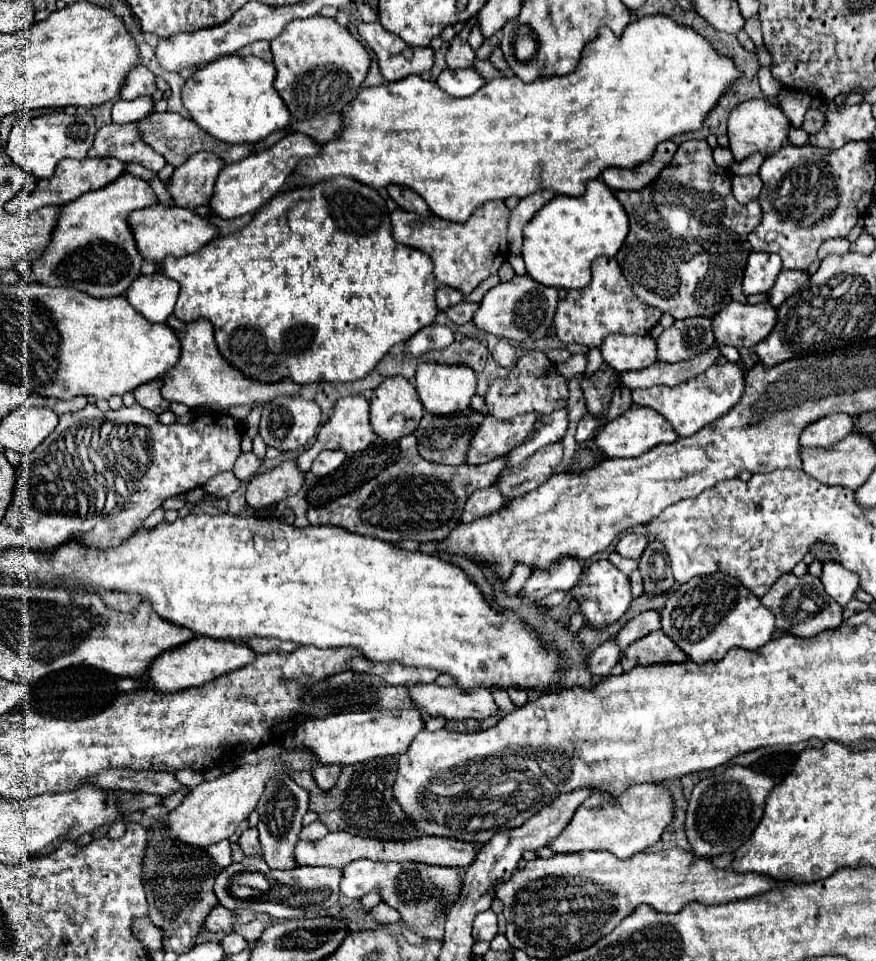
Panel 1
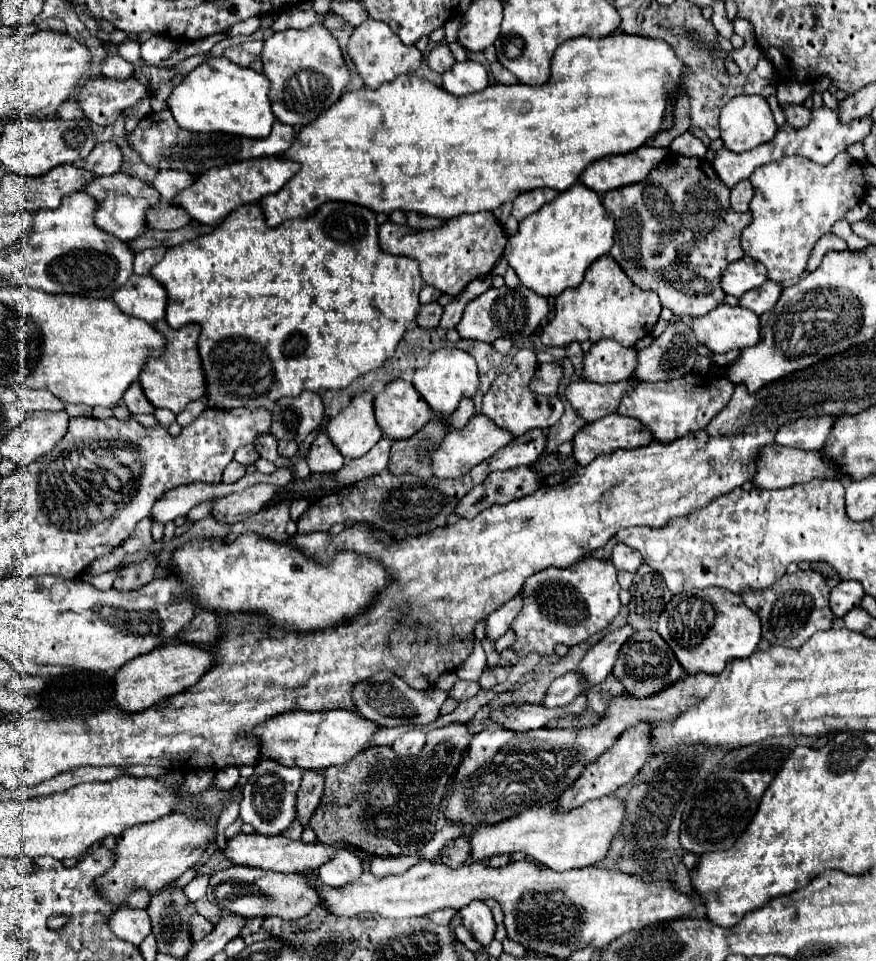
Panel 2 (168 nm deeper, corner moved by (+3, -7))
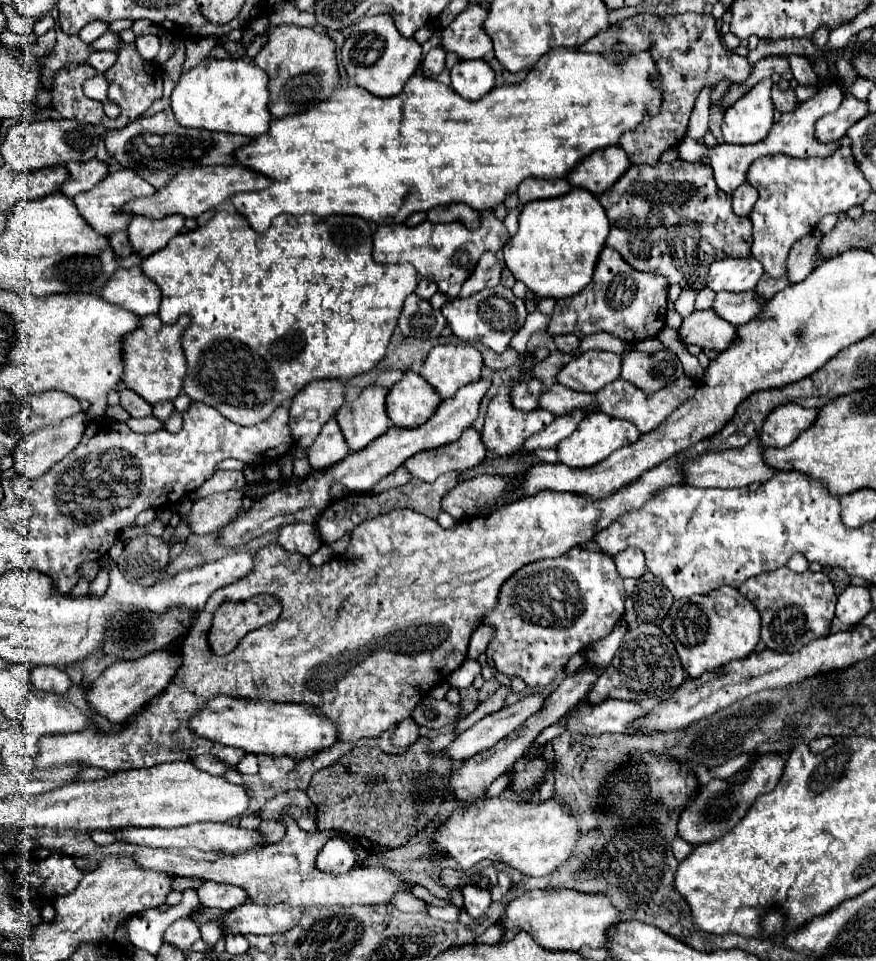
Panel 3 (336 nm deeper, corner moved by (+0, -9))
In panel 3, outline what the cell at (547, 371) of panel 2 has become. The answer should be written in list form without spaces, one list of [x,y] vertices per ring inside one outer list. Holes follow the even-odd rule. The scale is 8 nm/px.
[[[527,378],[513,388],[511,402],[513,402],[515,408],[521,408],[521,410],[529,412],[529,410],[539,408],[541,392],[543,392],[543,382],[537,380],[537,378]]]

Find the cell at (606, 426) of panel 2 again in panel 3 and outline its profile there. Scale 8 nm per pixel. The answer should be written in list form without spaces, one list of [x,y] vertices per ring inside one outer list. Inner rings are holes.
[[[593,412],[581,420],[579,428],[569,438],[565,438],[557,444],[559,460],[571,468],[591,468],[591,466],[603,462],[605,458],[609,458],[615,450],[637,442],[639,436],[641,436],[641,432],[631,422],[607,416],[603,412]]]

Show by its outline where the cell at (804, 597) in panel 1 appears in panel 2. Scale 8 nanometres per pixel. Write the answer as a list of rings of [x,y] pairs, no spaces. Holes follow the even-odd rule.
[[[796,570],[794,574],[784,574],[780,580],[764,588],[764,592],[742,592],[742,600],[750,610],[754,610],[762,620],[762,636],[776,646],[800,648],[814,632],[830,630],[836,616],[828,606],[830,588],[826,578],[814,570]]]

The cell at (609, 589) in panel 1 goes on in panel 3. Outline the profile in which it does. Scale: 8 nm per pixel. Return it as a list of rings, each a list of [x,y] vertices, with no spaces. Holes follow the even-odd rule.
[[[573,548],[561,558],[545,558],[523,566],[509,582],[505,582],[497,608],[485,616],[485,624],[495,626],[497,634],[487,648],[495,668],[505,676],[519,676],[527,686],[547,686],[557,674],[563,672],[567,660],[585,650],[595,640],[607,636],[623,616],[623,578],[617,574],[613,558],[605,552],[591,552]]]

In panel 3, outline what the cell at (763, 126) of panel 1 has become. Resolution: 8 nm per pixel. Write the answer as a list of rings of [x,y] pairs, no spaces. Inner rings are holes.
[[[763,80],[741,96],[723,116],[723,138],[729,144],[755,144],[761,142],[773,126],[771,80]]]

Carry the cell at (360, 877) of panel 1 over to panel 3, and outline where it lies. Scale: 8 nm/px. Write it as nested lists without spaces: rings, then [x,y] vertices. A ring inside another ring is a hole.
[[[331,838],[317,856],[317,868],[331,874],[347,874],[355,864],[351,846],[341,838]]]

